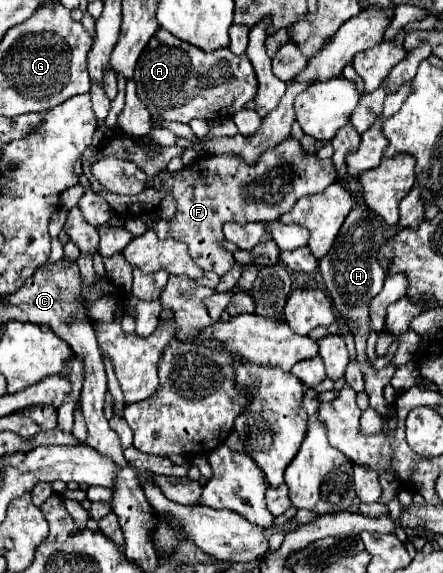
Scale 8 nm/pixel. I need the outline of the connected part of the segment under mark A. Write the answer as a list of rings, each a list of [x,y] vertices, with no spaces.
[[[160,29],[142,51],[134,81],[138,85],[138,97],[146,103],[152,117],[180,123],[188,123],[192,119],[232,117],[244,107],[244,103],[252,101],[258,91],[258,81],[246,55],[234,55],[228,47],[206,53],[164,29]]]

